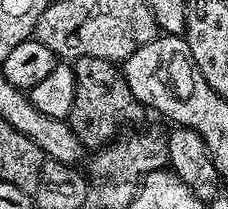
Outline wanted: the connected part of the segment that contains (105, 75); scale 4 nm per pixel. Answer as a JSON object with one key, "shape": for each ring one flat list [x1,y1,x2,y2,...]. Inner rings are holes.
{"shape":[[83,56,71,62,75,76,75,100,71,100,71,112,67,119,82,147,97,151,108,146,118,137,124,122,133,122,143,113,143,107,137,101,127,84,120,65,103,60,99,56]]}

